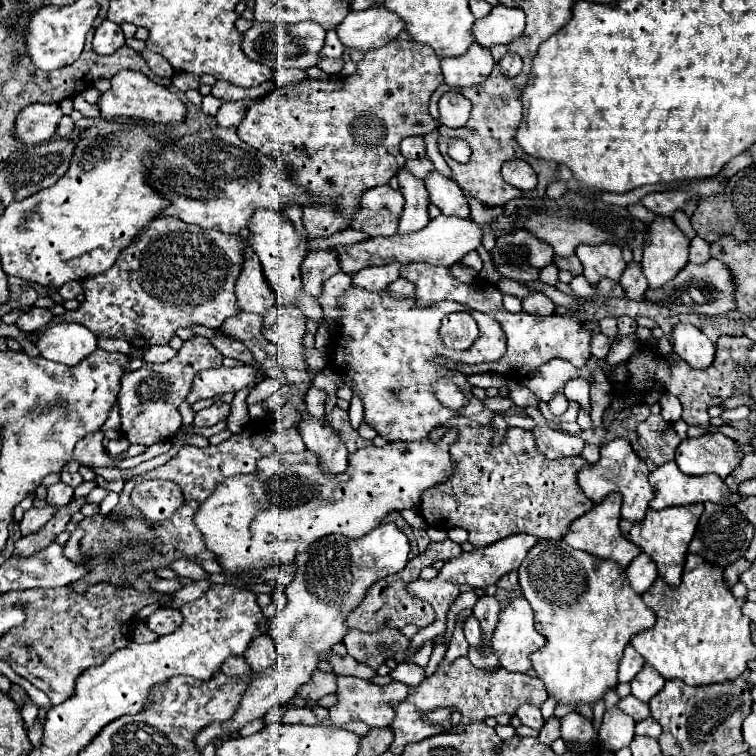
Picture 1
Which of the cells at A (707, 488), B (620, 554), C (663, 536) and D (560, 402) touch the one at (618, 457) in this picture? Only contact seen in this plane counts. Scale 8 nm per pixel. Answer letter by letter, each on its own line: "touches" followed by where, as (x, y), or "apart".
A: touches (652, 488)
B: touches (612, 493)
C: touches (636, 521)
D: apart

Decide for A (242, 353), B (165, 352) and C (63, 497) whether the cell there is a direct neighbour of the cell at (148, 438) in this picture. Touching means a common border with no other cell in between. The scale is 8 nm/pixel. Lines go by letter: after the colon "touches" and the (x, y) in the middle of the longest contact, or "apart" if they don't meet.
A: touches (215, 348)
B: touches (162, 362)
C: apart

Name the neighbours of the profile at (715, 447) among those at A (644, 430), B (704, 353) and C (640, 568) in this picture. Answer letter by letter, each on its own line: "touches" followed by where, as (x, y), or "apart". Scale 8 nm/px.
A: touches (675, 450)
B: apart
C: apart

